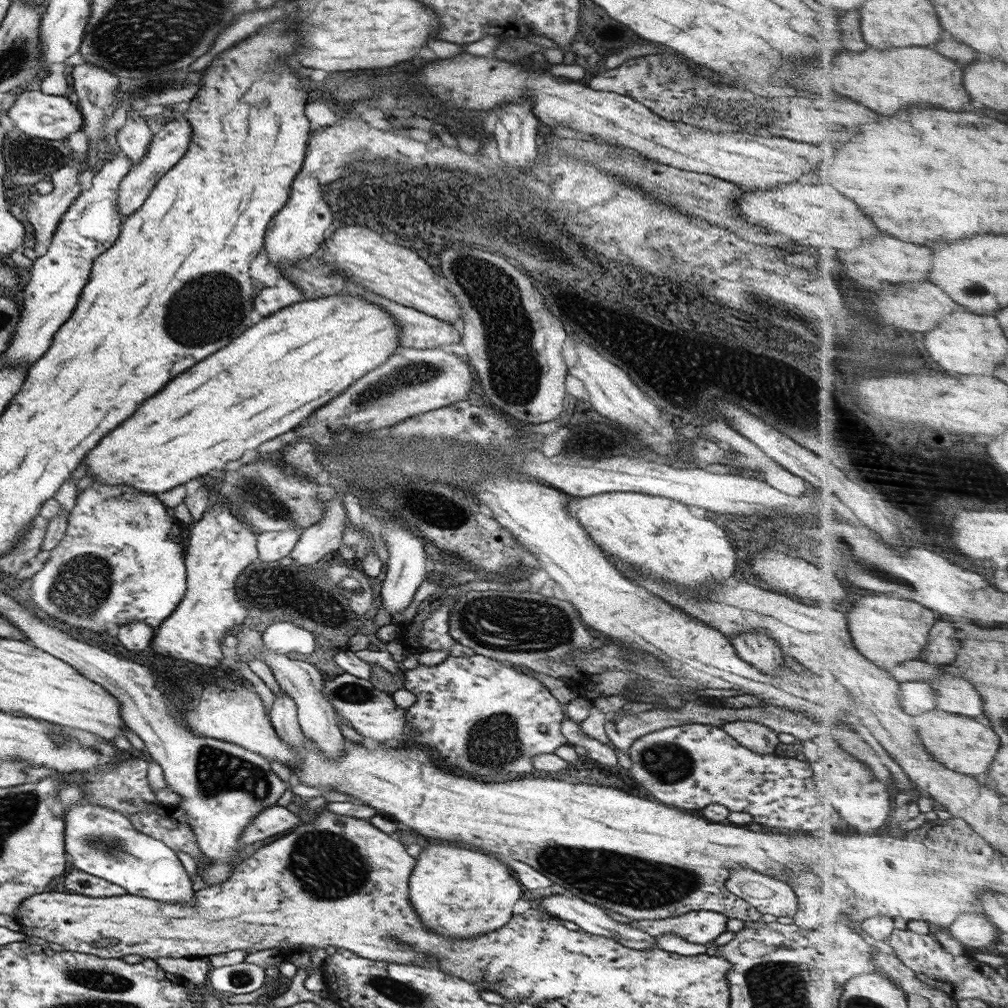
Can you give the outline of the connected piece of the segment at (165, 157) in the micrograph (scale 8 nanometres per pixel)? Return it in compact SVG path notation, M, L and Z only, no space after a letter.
M185 120L183 122L167 122L161 130L152 134L150 148L145 152L145 156L135 164L135 168L130 170L118 184L116 205L121 218L135 212L145 202L149 191L157 180L185 155L190 136L191 127Z

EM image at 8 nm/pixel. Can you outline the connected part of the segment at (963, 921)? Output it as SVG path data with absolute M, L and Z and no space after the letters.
M964 912L944 930L963 946L974 949L993 946L999 940L999 929L985 912Z

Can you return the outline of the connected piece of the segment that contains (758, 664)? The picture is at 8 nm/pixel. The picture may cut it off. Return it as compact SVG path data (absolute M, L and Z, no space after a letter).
M763 632L737 634L730 639L730 644L741 660L773 676L777 676L776 670L787 663L775 640Z

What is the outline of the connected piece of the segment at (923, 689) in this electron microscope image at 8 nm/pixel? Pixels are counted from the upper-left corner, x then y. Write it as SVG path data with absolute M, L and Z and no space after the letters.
M905 681L900 690L901 706L915 717L937 708L937 691L928 681Z

